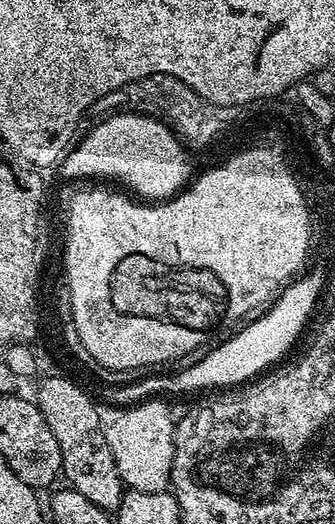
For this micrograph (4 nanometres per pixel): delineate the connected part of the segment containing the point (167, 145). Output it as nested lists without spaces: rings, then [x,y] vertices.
[[[115,113],[105,117],[61,159],[58,171],[68,180],[106,178],[124,184],[127,191],[146,202],[167,201],[181,193],[193,179],[192,160],[182,140],[162,121],[134,113]]]

